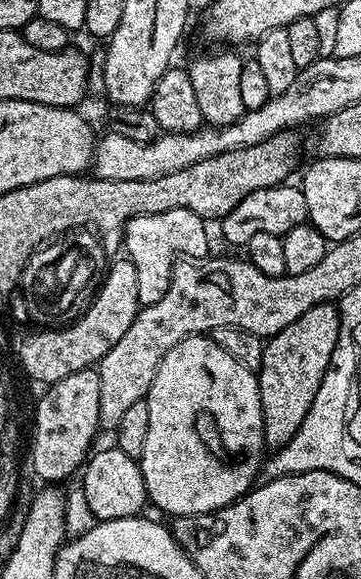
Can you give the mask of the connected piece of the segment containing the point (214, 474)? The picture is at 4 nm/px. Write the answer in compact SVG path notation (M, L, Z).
M210 335L178 341L161 359L145 400L149 407L149 432L137 460L152 506L164 509L167 515L194 517L196 513L211 513L233 504L256 484L255 476L261 473L265 461L259 379L241 367L229 351L217 347Z

